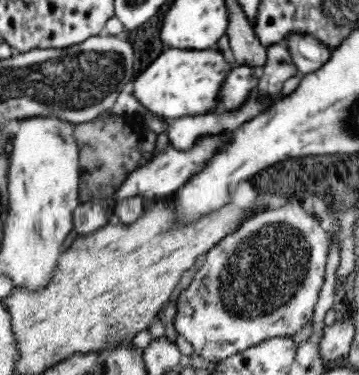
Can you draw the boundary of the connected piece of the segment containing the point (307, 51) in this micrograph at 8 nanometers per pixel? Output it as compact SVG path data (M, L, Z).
M293 34L284 41L297 65L299 73L309 75L329 62L333 49L321 44L315 37Z

